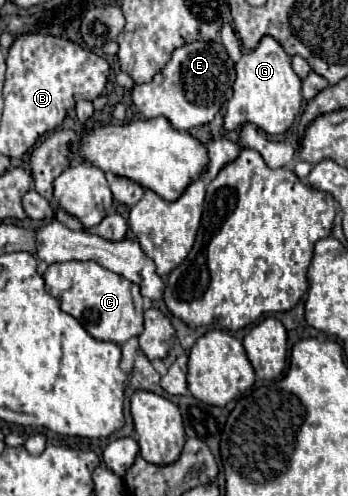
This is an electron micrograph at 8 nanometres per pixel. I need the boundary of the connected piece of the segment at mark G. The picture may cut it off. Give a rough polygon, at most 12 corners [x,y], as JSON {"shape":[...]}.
{"shape":[[275,38],[235,64],[225,130],[285,134],[301,78]]}

